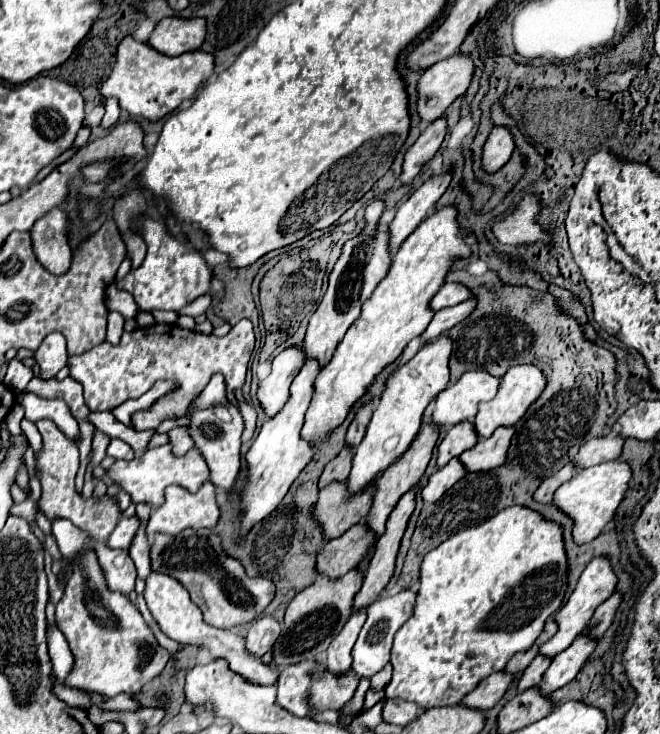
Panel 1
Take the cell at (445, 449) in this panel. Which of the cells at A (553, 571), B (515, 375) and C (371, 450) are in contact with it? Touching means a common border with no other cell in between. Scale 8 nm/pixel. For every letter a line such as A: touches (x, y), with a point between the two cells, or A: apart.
A: apart
B: touches (475, 429)
C: apart

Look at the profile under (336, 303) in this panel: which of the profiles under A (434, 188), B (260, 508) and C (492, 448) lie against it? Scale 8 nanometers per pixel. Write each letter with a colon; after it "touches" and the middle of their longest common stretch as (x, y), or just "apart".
A: touches (389, 239)
B: touches (317, 360)
C: apart

